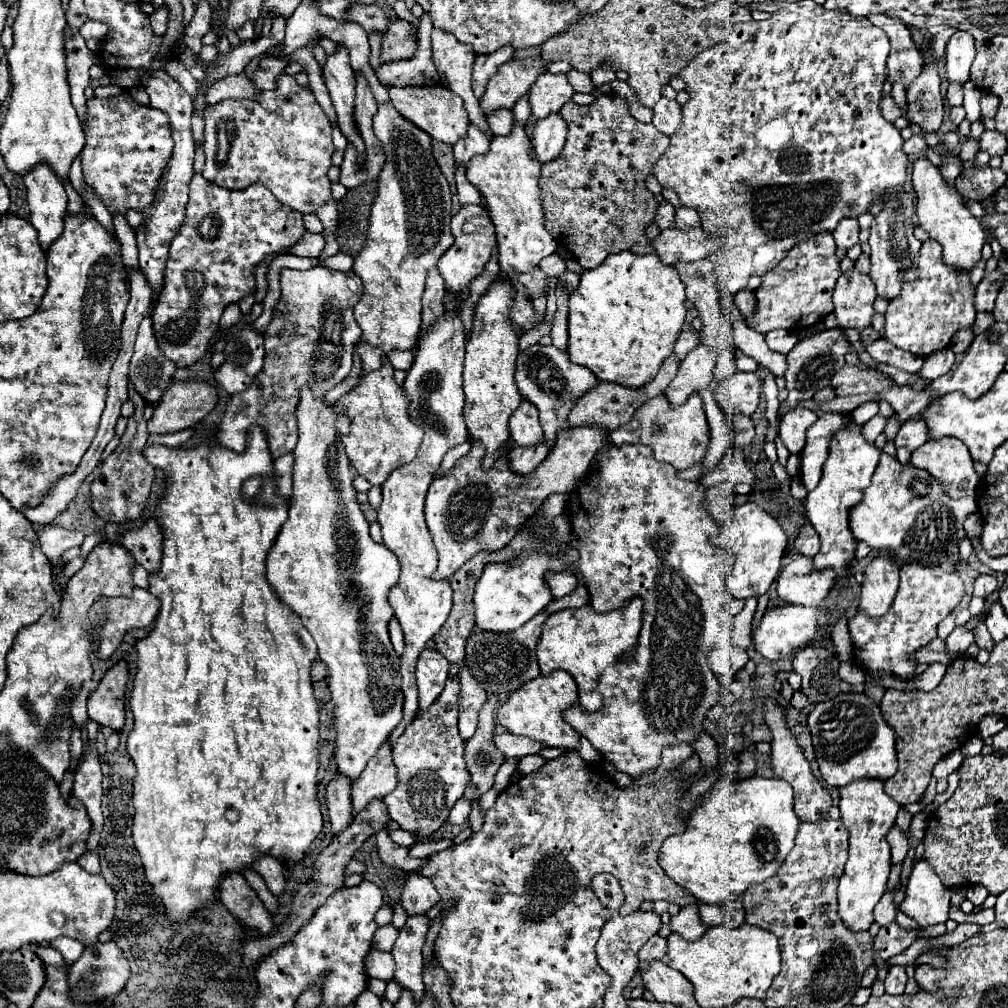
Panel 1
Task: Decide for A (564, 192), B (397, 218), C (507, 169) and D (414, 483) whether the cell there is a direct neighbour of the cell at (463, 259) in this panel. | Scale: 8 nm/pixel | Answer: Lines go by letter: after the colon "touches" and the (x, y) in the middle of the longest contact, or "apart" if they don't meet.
A: apart
B: touches (451, 244)
C: touches (491, 223)
D: touches (452, 299)

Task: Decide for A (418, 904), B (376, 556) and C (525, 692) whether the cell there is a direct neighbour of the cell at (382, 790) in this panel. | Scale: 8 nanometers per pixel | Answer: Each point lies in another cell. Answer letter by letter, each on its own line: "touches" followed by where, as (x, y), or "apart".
A: apart
B: touches (369, 760)
C: apart

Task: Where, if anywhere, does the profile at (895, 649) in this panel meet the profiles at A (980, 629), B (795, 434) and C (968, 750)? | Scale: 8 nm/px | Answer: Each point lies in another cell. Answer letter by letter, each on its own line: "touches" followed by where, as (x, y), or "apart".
A: apart
B: apart
C: apart

